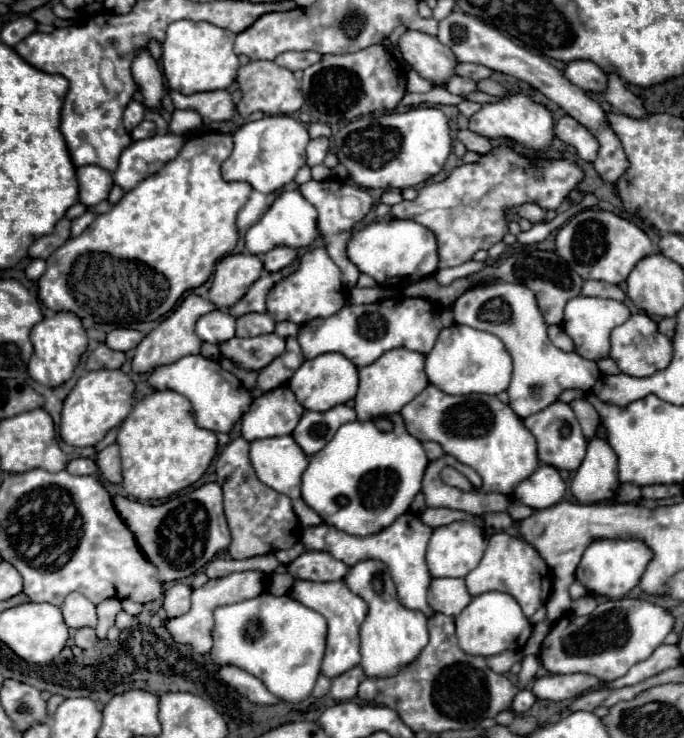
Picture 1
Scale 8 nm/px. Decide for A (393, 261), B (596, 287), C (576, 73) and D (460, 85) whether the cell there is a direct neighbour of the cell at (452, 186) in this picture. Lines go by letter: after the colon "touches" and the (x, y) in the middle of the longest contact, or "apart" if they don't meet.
A: touches (427, 229)
B: apart
C: apart
D: apart

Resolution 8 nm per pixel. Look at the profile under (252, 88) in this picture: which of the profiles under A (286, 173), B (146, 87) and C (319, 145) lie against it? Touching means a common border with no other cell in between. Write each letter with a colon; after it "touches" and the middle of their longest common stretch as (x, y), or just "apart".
A: touches (278, 114)
B: apart
C: apart

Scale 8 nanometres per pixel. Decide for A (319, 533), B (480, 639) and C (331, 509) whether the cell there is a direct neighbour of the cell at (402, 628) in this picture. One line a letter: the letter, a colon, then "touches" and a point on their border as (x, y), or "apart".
A: touches (393, 583)
B: apart
C: apart

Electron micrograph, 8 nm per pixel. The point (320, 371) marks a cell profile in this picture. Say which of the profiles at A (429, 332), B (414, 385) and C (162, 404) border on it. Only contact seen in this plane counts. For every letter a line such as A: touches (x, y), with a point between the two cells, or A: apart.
A: touches (339, 353)
B: touches (357, 384)
C: apart

